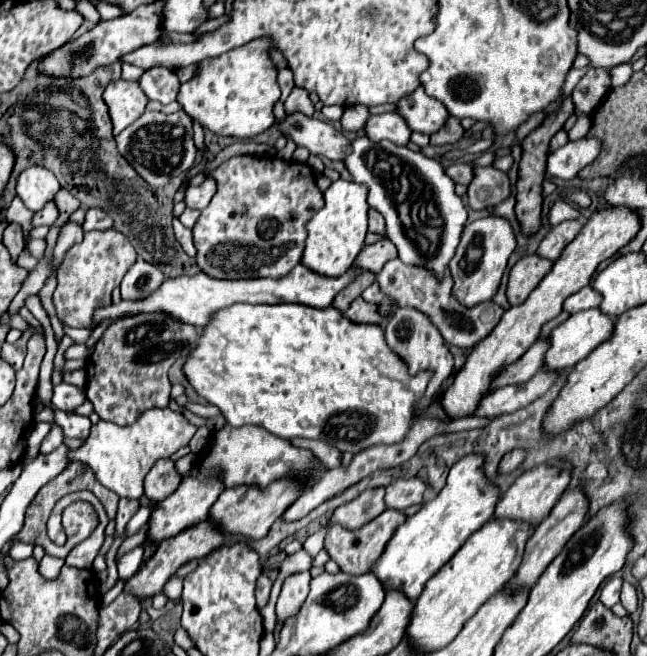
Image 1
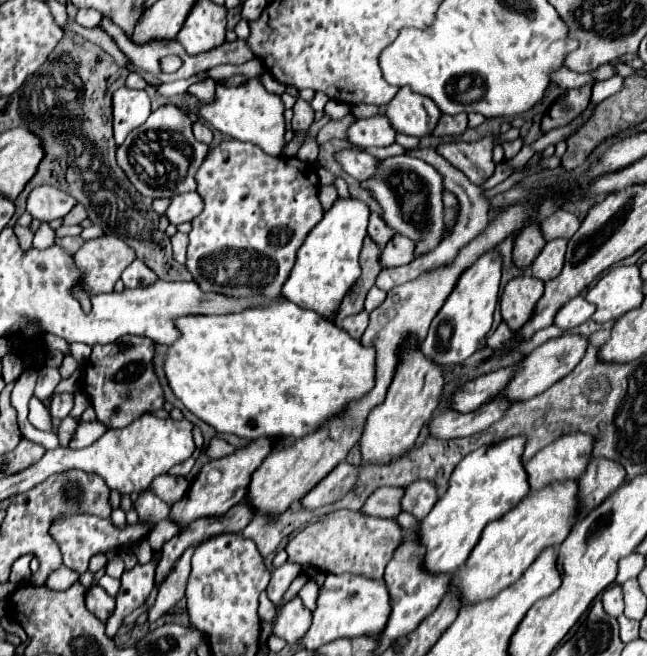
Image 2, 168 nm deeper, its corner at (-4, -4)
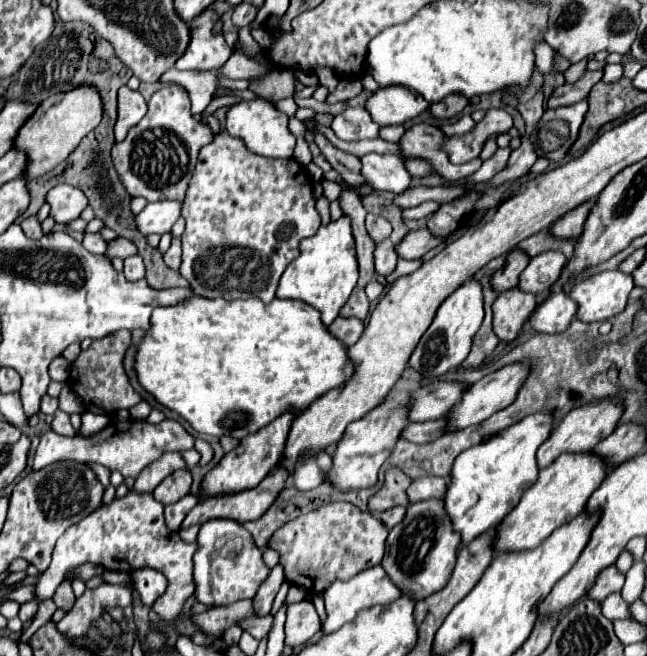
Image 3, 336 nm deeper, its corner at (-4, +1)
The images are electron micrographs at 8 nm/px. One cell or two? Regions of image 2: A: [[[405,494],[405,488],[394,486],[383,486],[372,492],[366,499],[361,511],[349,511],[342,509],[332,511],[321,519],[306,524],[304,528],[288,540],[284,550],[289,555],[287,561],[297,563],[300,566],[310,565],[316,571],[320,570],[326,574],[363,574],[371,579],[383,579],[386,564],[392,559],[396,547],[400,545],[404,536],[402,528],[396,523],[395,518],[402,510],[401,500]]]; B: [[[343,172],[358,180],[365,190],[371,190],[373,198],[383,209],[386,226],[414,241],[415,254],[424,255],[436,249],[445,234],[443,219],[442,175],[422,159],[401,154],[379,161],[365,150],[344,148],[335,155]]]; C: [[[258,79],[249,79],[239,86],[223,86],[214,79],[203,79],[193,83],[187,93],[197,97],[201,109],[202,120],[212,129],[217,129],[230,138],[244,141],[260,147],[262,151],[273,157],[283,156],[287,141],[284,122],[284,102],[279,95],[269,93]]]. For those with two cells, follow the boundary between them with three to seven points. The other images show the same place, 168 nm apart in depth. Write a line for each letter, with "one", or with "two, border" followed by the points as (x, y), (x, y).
A: two, border (360, 512), (371, 516), (391, 517), (394, 519)
B: two, border (380, 161), (374, 174), (361, 184)
C: two, border (217, 83), (214, 87), (213, 100), (209, 103), (201, 104)

